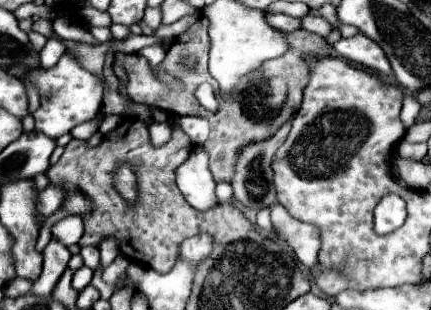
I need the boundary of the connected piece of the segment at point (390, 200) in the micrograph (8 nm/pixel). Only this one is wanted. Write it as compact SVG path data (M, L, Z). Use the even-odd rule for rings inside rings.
M385 195L375 207L375 231L387 235L401 227L405 221L405 201L397 195Z

